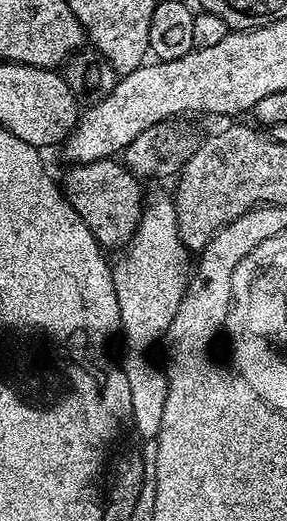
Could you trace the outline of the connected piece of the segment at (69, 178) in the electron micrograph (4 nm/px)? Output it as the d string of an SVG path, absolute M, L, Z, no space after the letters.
M117 159L92 161L82 165L70 164L63 180L65 198L71 207L87 223L93 238L101 244L102 250L120 250L129 244L133 232L141 218L143 196L141 197L142 182L132 175Z

